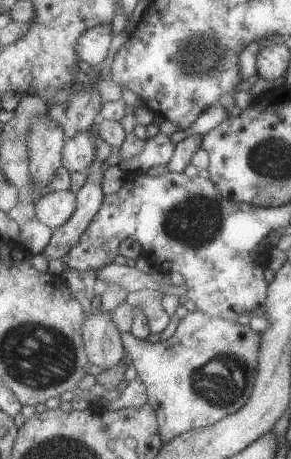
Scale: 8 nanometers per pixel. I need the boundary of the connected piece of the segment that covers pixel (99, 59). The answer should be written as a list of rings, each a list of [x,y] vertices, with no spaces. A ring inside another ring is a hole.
[[[98,25],[80,37],[79,53],[92,67],[102,66],[110,55],[114,25]]]

